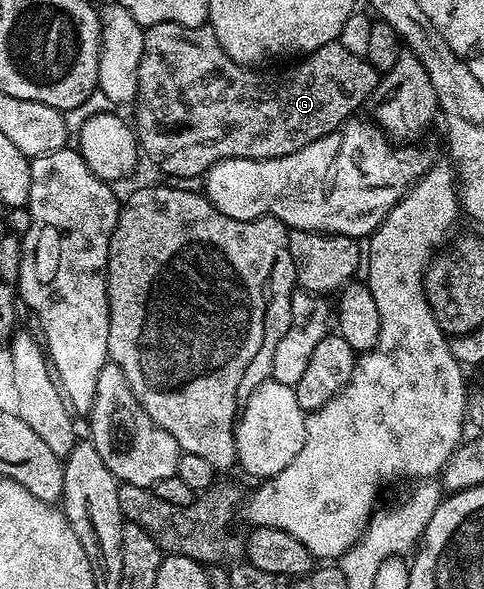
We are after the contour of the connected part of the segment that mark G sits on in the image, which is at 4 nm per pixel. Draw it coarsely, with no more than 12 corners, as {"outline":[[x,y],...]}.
{"outline":[[211,26],[144,32],[139,149],[164,174],[281,158],[378,72],[339,40],[264,79]]}

